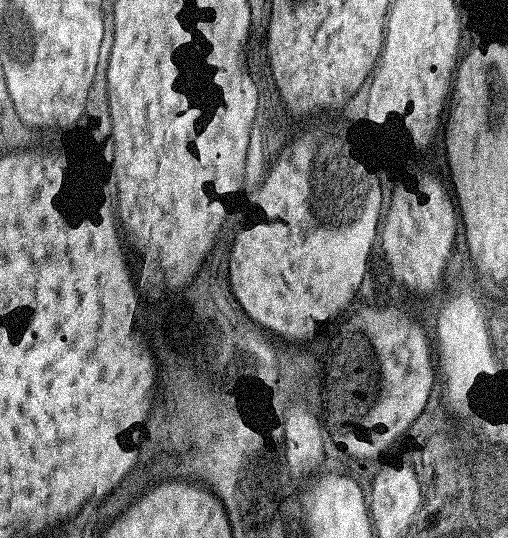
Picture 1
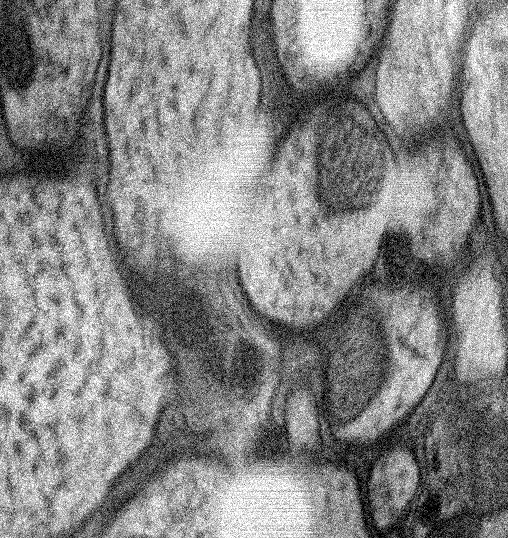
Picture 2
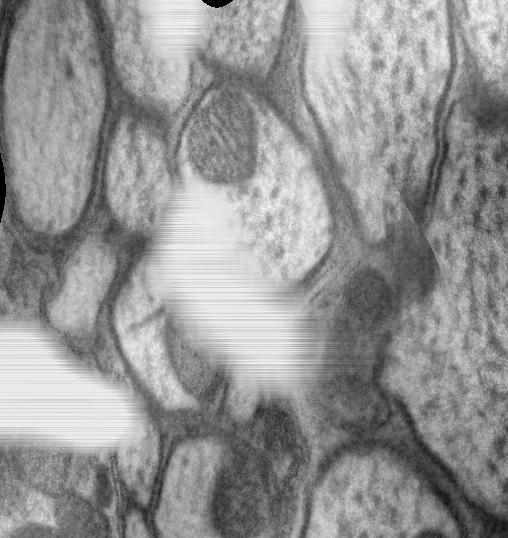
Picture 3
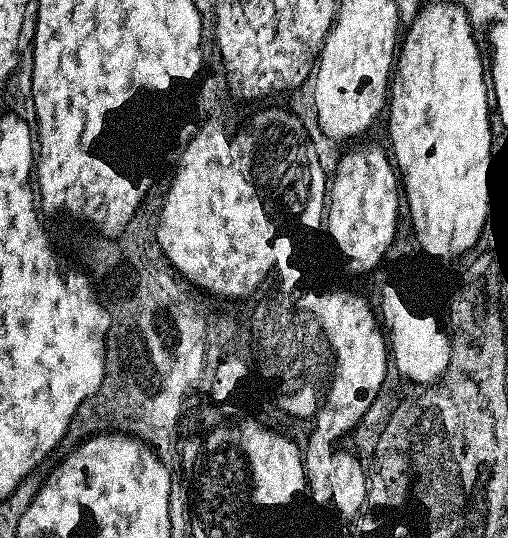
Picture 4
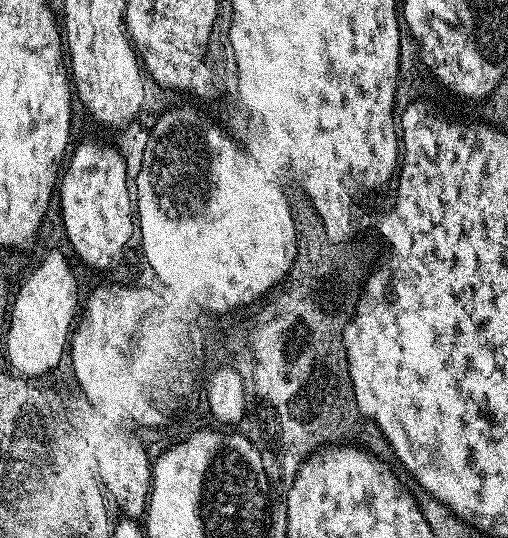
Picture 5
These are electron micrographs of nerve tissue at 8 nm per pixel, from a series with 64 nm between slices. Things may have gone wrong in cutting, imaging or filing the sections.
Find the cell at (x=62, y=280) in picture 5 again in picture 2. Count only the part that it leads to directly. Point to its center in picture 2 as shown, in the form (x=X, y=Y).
(x=481, y=349)

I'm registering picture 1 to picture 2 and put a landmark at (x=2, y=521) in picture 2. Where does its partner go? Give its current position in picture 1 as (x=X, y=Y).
(x=0, y=500)

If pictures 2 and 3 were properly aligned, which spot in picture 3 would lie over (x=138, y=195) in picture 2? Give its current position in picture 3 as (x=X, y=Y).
(x=410, y=153)

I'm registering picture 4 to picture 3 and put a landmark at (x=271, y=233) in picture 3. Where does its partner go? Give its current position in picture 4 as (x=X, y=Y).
(x=222, y=238)

